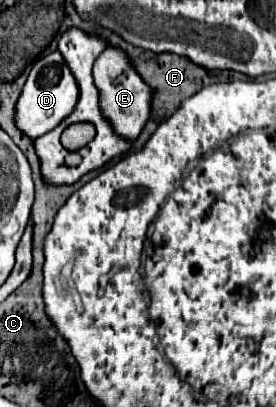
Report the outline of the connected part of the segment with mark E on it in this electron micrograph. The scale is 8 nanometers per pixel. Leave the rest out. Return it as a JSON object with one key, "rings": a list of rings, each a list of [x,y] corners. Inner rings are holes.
{"rings":[[[108,45],[94,63],[94,83],[100,91],[100,107],[104,117],[114,125],[118,133],[122,133],[128,139],[134,139],[144,129],[146,121],[150,119],[150,101],[154,99],[154,89],[138,77],[138,71],[134,71],[134,65],[130,65],[130,57],[126,57],[124,49],[114,49]]]}

